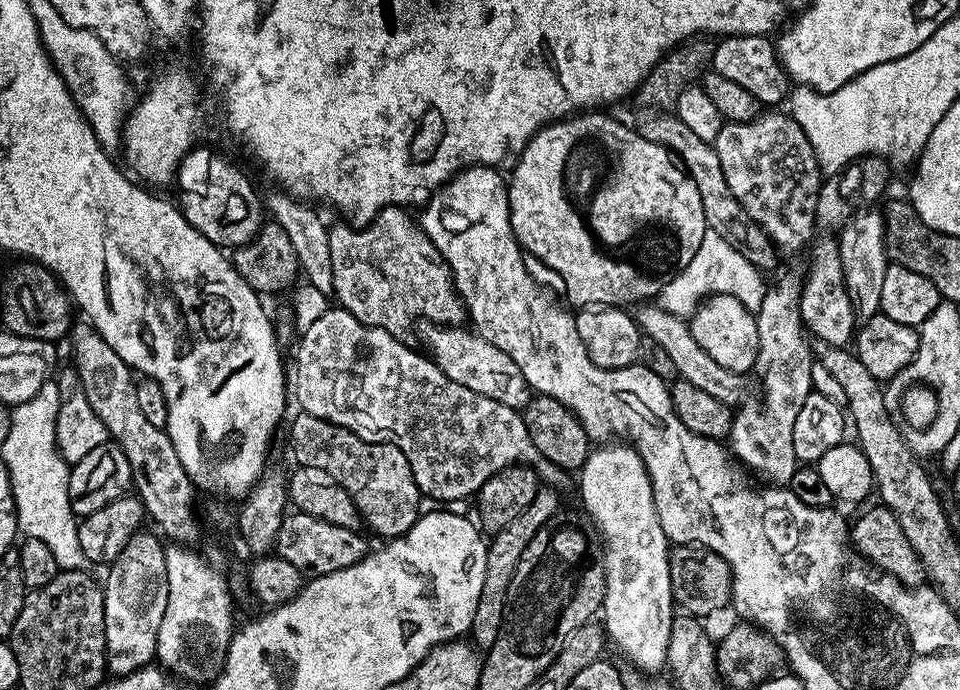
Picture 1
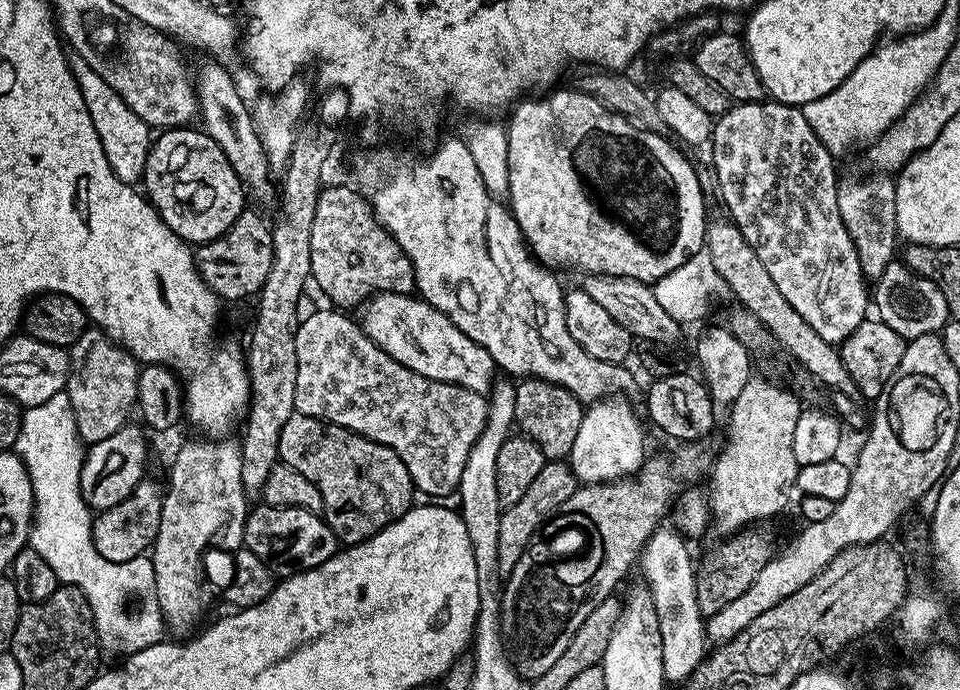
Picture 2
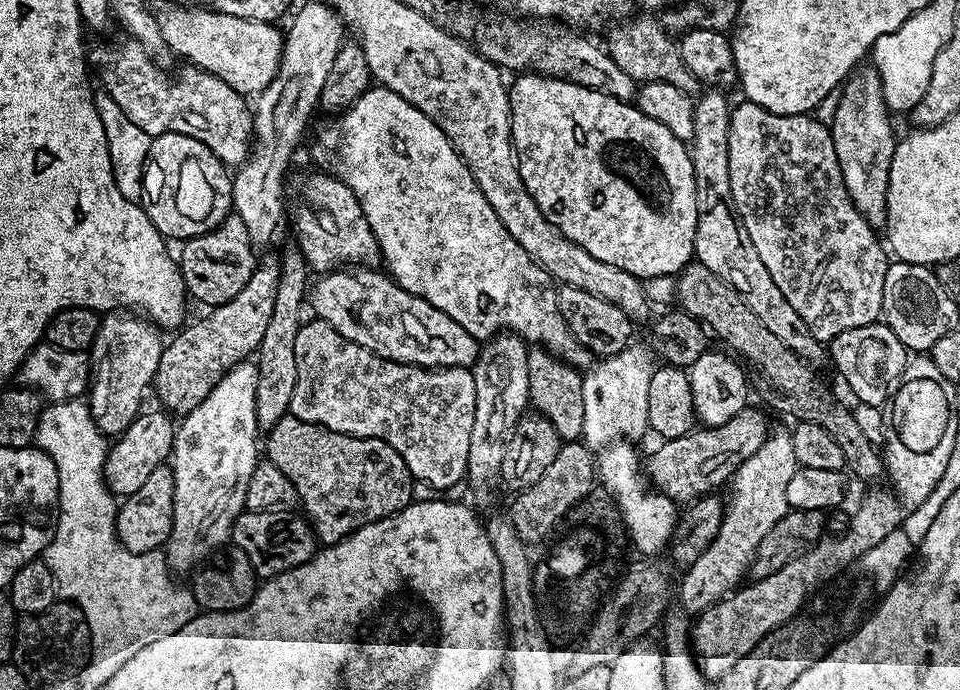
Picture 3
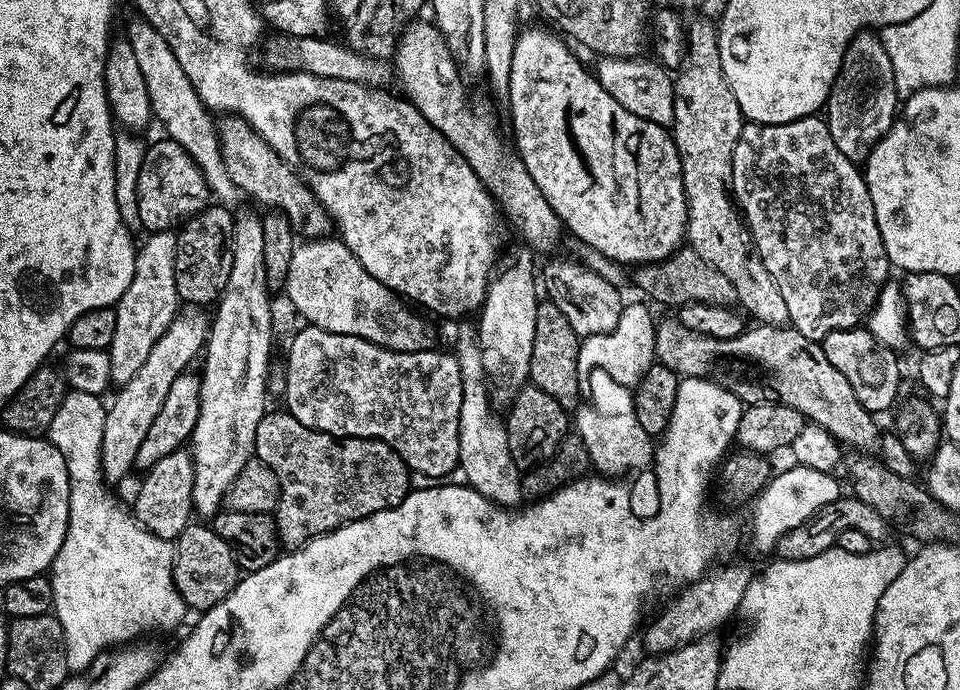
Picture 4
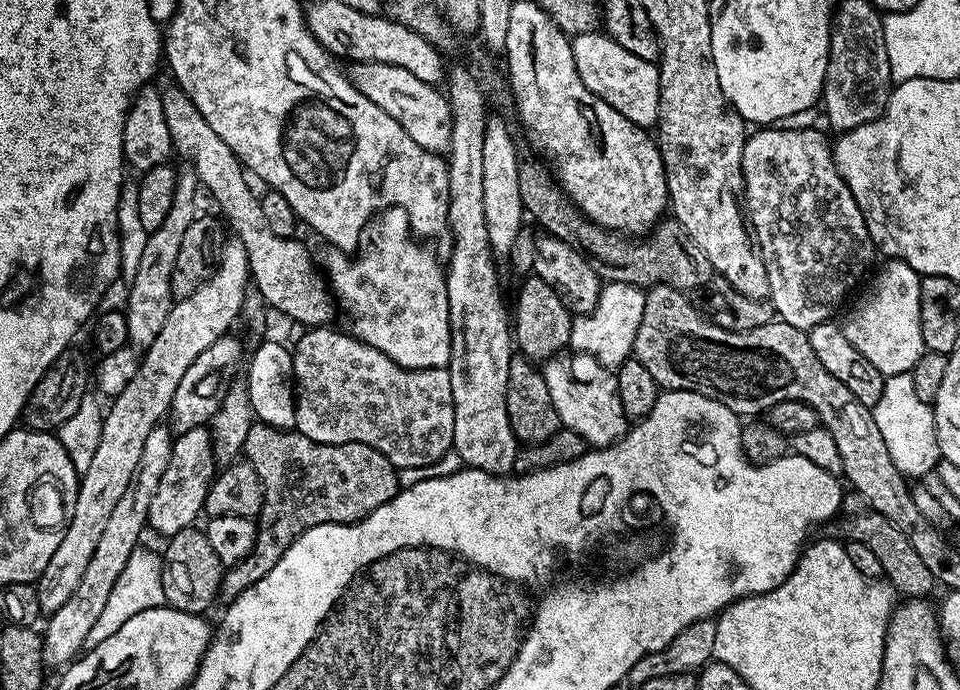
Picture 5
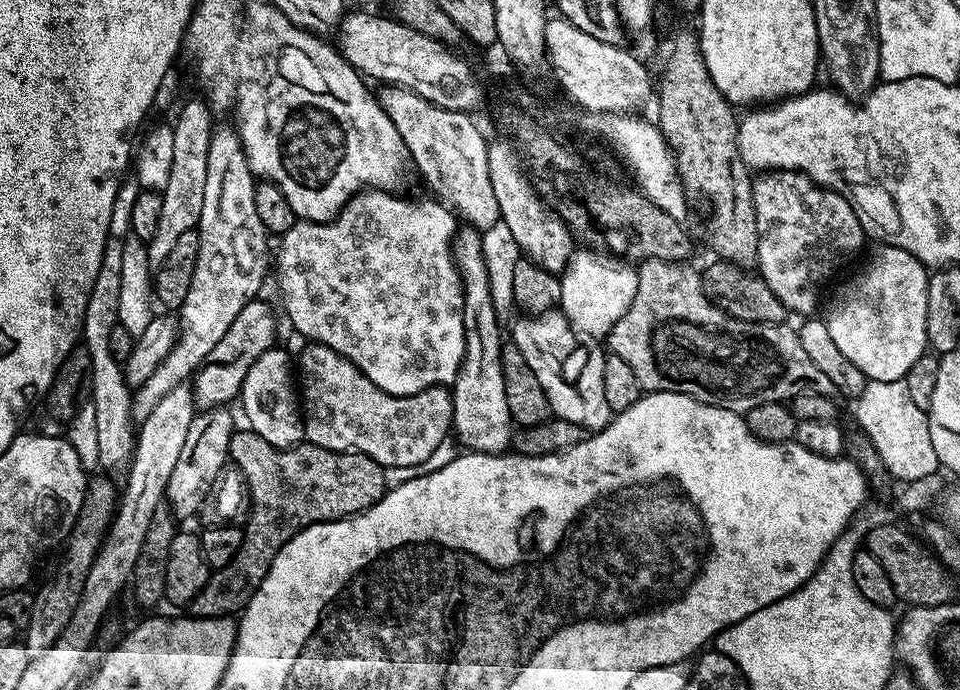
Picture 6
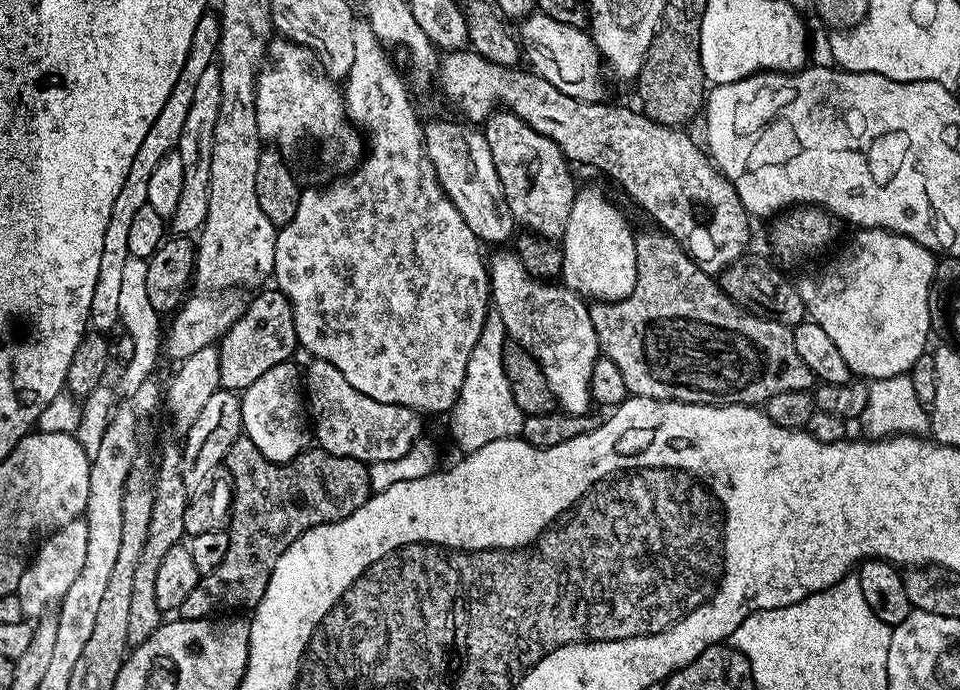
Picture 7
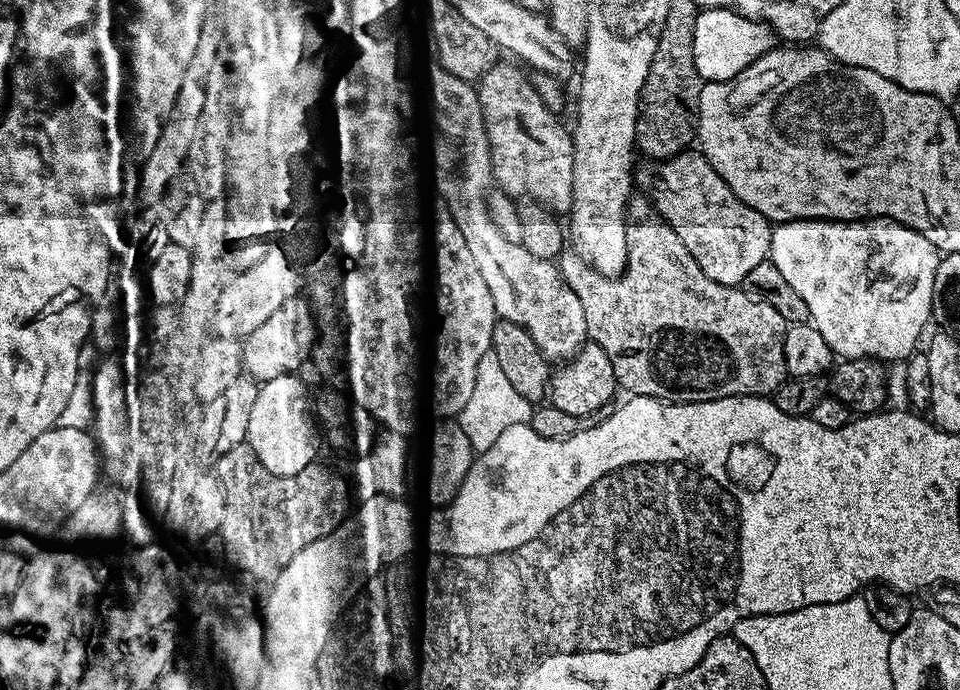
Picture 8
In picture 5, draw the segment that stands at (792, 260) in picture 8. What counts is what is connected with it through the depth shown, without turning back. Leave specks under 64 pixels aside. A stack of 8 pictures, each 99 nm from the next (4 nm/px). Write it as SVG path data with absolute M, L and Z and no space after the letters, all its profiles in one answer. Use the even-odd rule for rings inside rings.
M889 259L888 265L876 276L872 289L864 296L860 308L852 312L842 327L846 338L885 377L911 373L926 349L920 325L921 275L905 260Z

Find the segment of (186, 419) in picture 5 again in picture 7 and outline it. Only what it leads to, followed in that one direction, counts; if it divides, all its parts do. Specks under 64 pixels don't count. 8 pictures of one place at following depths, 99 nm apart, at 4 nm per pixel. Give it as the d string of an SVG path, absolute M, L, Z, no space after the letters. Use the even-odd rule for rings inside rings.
M268 286L253 296L256 297L250 300L242 315L218 341L220 387L237 394L243 393L250 382L262 378L266 370L274 370L274 366L289 363L293 359L292 351L297 351L298 348L292 303L288 301L286 294L275 286Z

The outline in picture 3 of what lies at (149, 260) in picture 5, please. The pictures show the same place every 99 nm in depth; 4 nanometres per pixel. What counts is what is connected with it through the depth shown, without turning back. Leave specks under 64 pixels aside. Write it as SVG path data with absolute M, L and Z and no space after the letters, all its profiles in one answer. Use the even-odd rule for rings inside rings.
M113 310L101 319L90 349L90 387L86 399L94 426L105 438L121 436L140 415L144 391L147 393L152 387L158 358L164 349L160 335L161 329L140 314Z

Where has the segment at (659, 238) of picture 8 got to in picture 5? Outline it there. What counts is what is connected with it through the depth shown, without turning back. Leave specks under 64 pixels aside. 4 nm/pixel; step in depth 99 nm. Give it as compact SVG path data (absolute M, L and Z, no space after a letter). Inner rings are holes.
M661 282L649 287L644 297L644 313L638 326L634 356L642 362L642 366L646 366L646 370L650 370L650 378L654 378L654 382L661 389L700 392L706 398L722 402L722 406L726 406L741 418L759 417L763 408L764 411L771 410L784 400L801 400L814 406L820 416L821 425L834 430L834 438L838 438L840 428L846 428L846 436L852 436L856 442L860 440L860 436L868 436L866 432L872 432L875 420L871 407L858 402L852 391L842 382L838 382L838 378L834 378L834 374L830 374L830 370L826 370L822 362L818 362L808 341L807 331L783 322L773 322L745 332L733 332L731 328L717 324L701 309L700 313L684 296L687 295L681 289Z

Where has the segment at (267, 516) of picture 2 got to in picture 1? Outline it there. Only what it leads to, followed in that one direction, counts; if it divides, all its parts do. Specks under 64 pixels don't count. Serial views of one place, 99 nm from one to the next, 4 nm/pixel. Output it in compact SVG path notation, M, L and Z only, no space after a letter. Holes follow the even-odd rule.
M299 510L285 515L278 530L275 544L275 555L281 556L290 566L294 566L302 574L309 577L334 574L334 570L351 568L356 561L368 555L370 545L363 540L355 528L334 526L330 522L322 522L322 518L314 518Z

